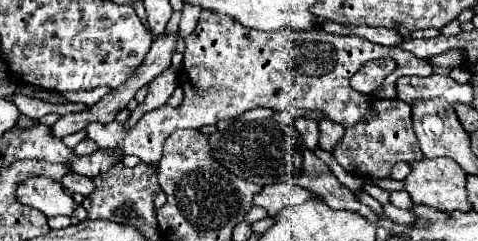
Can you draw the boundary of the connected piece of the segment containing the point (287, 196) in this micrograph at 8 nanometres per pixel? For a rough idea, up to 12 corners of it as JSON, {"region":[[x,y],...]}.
{"region":[[295,183],[263,187],[255,197],[269,215],[301,205],[311,191]]}

